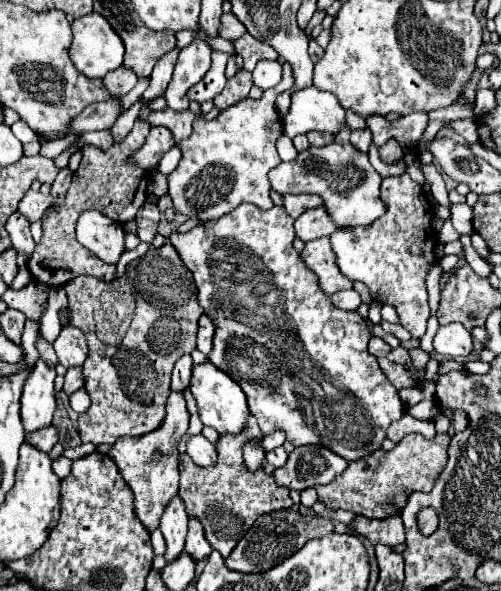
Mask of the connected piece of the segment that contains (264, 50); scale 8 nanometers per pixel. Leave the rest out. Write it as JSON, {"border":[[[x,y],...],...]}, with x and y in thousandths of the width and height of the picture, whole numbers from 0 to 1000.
{"border":[[[497,56],[469,66],[465,76],[469,76],[469,90],[481,93],[481,100],[485,100],[485,117],[493,117],[493,120],[505,120],[521,100],[549,103],[557,96],[541,76],[505,66]]]}

